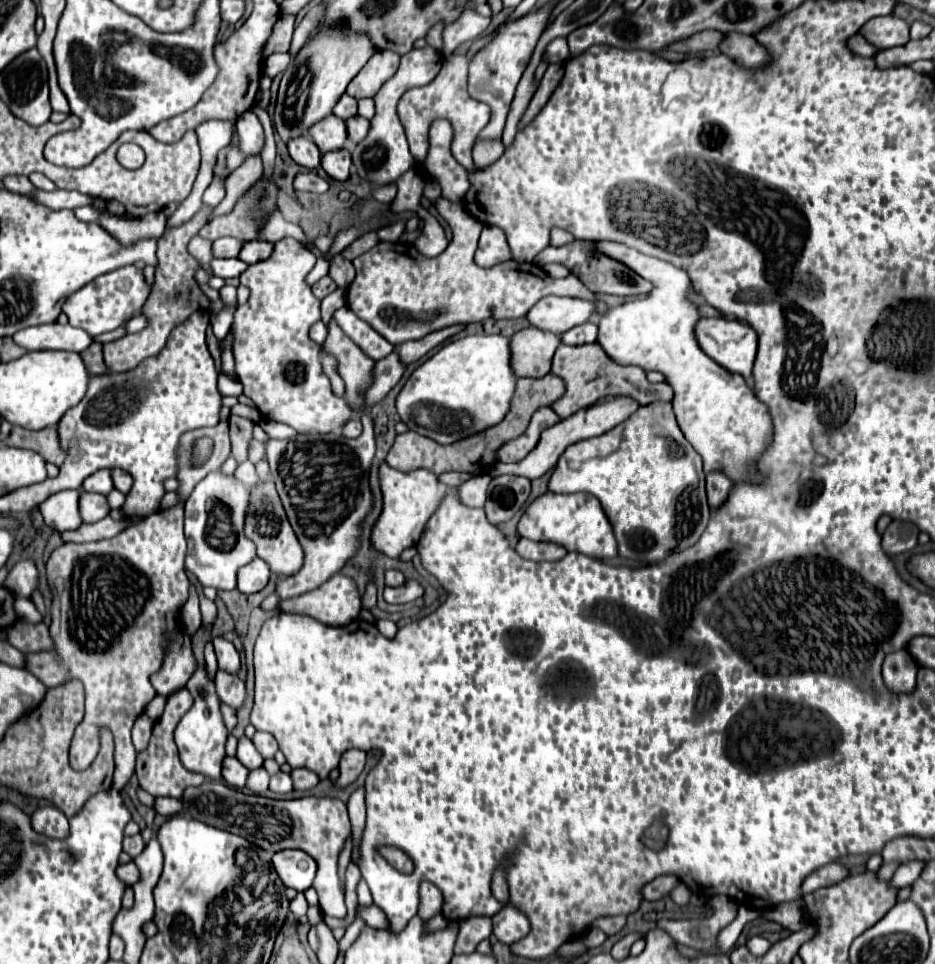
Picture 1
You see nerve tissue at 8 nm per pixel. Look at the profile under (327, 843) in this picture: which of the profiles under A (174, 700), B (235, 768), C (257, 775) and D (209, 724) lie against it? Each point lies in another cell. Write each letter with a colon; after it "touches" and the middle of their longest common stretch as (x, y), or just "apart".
A: touches (190, 786)
B: touches (232, 786)
C: touches (253, 793)
D: touches (214, 779)

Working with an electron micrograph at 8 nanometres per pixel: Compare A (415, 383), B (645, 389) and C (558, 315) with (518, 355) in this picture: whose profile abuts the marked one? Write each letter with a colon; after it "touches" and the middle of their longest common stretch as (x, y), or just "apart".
A: touches (509, 359)
B: touches (552, 357)
C: touches (544, 330)

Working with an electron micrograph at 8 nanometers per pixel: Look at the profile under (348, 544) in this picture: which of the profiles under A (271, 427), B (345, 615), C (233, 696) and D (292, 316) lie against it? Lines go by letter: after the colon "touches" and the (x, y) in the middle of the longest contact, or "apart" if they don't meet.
A: touches (282, 439)
B: touches (309, 590)
C: apart
D: touches (318, 432)

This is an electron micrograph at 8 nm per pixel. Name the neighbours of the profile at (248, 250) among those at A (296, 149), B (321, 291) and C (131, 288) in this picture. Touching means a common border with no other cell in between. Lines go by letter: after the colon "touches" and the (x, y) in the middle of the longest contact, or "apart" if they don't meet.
A: apart
B: apart
C: apart

